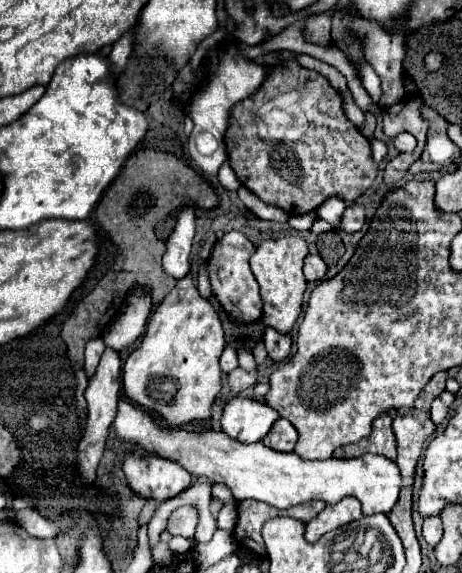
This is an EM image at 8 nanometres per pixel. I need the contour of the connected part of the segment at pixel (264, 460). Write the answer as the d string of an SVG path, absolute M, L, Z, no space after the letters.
M120 400L118 414L114 420L116 434L132 444L140 444L152 452L160 452L162 456L178 462L184 466L192 476L206 476L212 482L222 482L230 486L236 500L260 500L278 510L308 502L308 500L324 500L326 504L336 504L344 496L354 496L362 504L362 514L388 514L398 500L398 492L402 486L400 470L396 462L378 456L366 454L352 460L302 460L298 454L290 452L274 452L266 448L262 442L254 444L240 444L238 440L226 436L224 432L186 432L180 428L168 430L158 424L158 420L134 406L132 402Z

